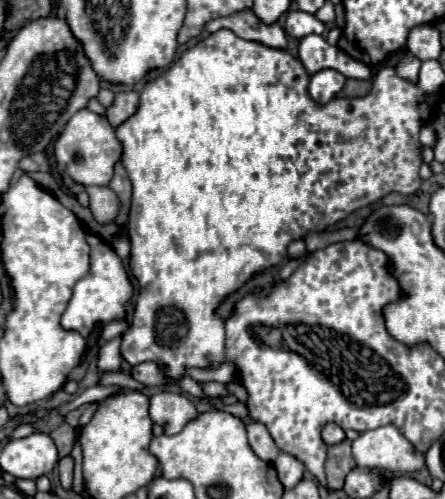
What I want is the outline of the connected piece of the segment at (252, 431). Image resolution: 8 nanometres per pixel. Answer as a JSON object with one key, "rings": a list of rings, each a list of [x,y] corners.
{"rings":[[[252,422],[246,426],[248,430],[248,440],[250,440],[250,446],[252,450],[256,452],[258,458],[262,458],[264,462],[274,462],[276,456],[278,456],[278,448],[270,436],[270,432],[264,428],[264,424],[260,422]]]}

